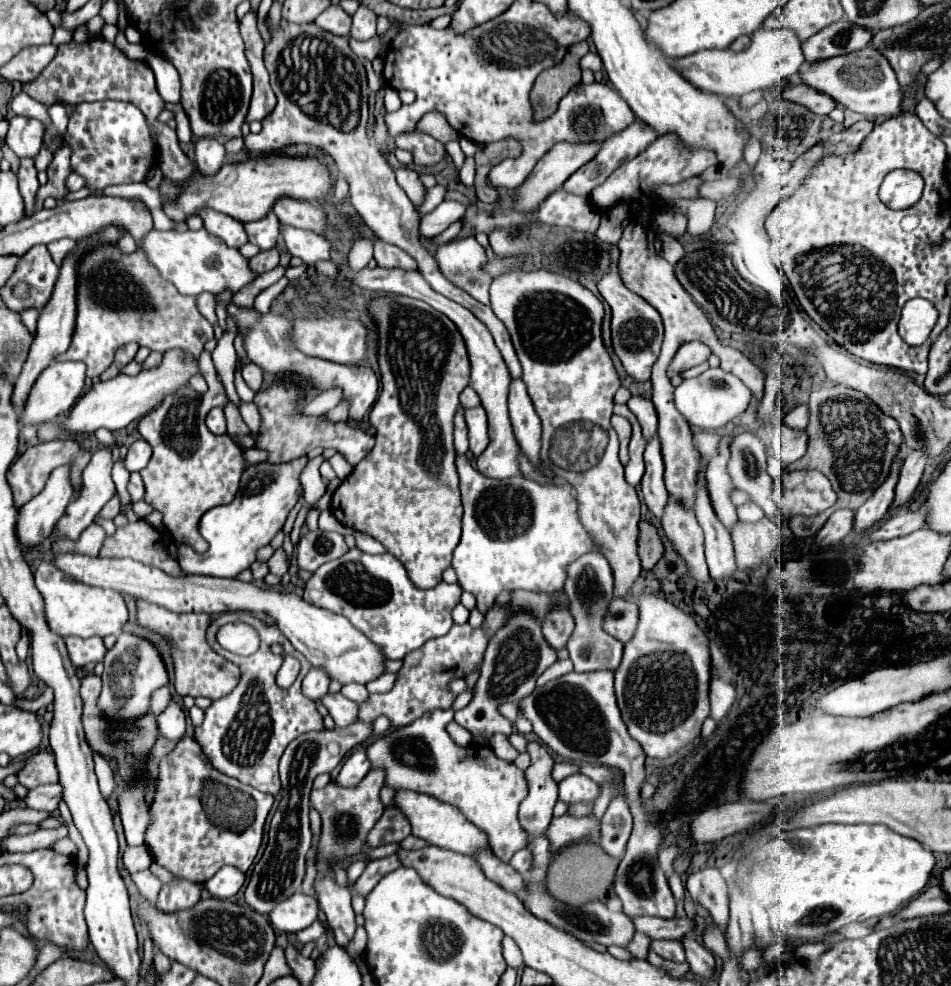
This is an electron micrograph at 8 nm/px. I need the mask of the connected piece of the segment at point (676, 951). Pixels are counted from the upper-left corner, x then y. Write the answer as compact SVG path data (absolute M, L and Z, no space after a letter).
M652 940L650 948L666 960L672 960L672 962L684 962L686 960L684 958L684 946L680 940Z

